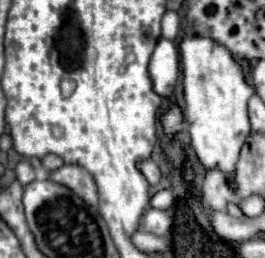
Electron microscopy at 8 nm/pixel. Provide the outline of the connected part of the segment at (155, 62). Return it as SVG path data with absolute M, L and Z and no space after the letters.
M159 39L149 63L149 73L153 79L153 89L161 97L171 97L179 75L179 51L173 41Z

